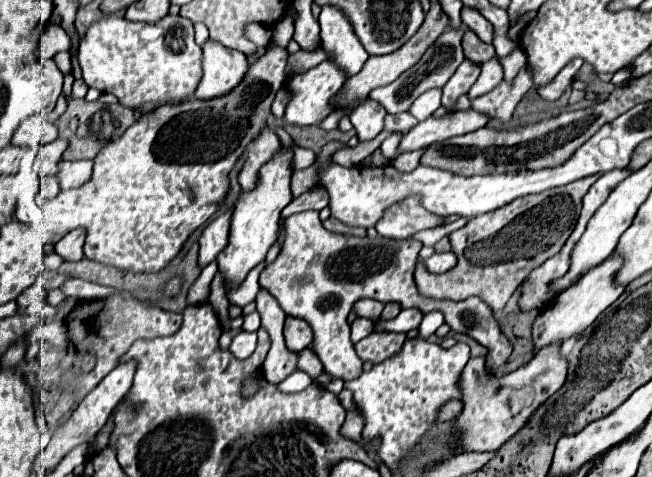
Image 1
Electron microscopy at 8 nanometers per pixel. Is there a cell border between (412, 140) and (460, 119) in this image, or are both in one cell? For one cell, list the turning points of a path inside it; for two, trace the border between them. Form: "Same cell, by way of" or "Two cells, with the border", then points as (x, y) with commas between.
Same cell, by way of (455, 127)

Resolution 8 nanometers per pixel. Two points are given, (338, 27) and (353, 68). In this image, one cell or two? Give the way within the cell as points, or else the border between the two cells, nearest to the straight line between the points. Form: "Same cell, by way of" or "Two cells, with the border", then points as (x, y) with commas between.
Same cell, by way of (345, 47)

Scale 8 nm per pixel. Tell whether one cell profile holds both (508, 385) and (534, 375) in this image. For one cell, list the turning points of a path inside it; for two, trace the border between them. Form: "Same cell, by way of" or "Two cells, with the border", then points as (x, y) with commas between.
Same cell, by way of (520, 377)

